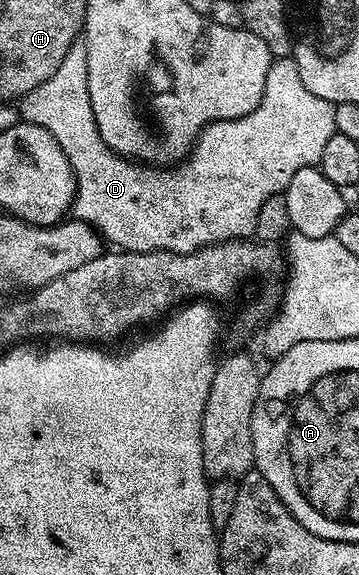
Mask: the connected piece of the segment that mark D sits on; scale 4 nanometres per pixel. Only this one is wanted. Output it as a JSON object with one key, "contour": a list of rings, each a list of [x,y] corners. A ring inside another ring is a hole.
{"contour":[[[83,43],[74,44],[70,47],[70,51],[66,51],[66,59],[62,59],[58,71],[54,71],[54,75],[50,75],[50,79],[46,79],[46,83],[34,87],[34,91],[30,91],[26,96],[19,98],[19,113],[23,120],[50,131],[50,135],[54,135],[54,139],[58,139],[58,147],[62,147],[62,151],[66,151],[66,159],[70,159],[70,167],[74,171],[74,179],[76,180],[76,197],[72,201],[71,216],[75,220],[85,221],[87,225],[91,225],[107,244],[108,241],[112,244],[109,246],[126,253],[149,253],[150,251],[193,253],[199,249],[205,249],[207,245],[251,238],[256,232],[258,210],[262,208],[262,203],[266,203],[266,199],[270,199],[276,193],[283,193],[284,188],[290,183],[290,179],[294,179],[294,175],[296,172],[302,171],[302,167],[319,166],[322,150],[325,149],[326,143],[330,140],[330,135],[338,132],[338,125],[336,125],[337,106],[326,99],[318,99],[314,95],[310,95],[306,83],[302,83],[302,75],[298,75],[298,67],[292,57],[277,57],[273,60],[270,71],[266,75],[266,91],[262,95],[262,103],[258,103],[258,107],[254,111],[250,111],[250,115],[229,121],[210,123],[200,132],[199,137],[196,138],[196,144],[192,146],[191,153],[179,165],[175,167],[149,167],[143,163],[129,161],[126,157],[120,157],[110,147],[106,147],[106,143],[102,143],[102,135],[98,135],[94,111],[90,107],[90,91],[86,83],[87,74],[86,47]]]}

